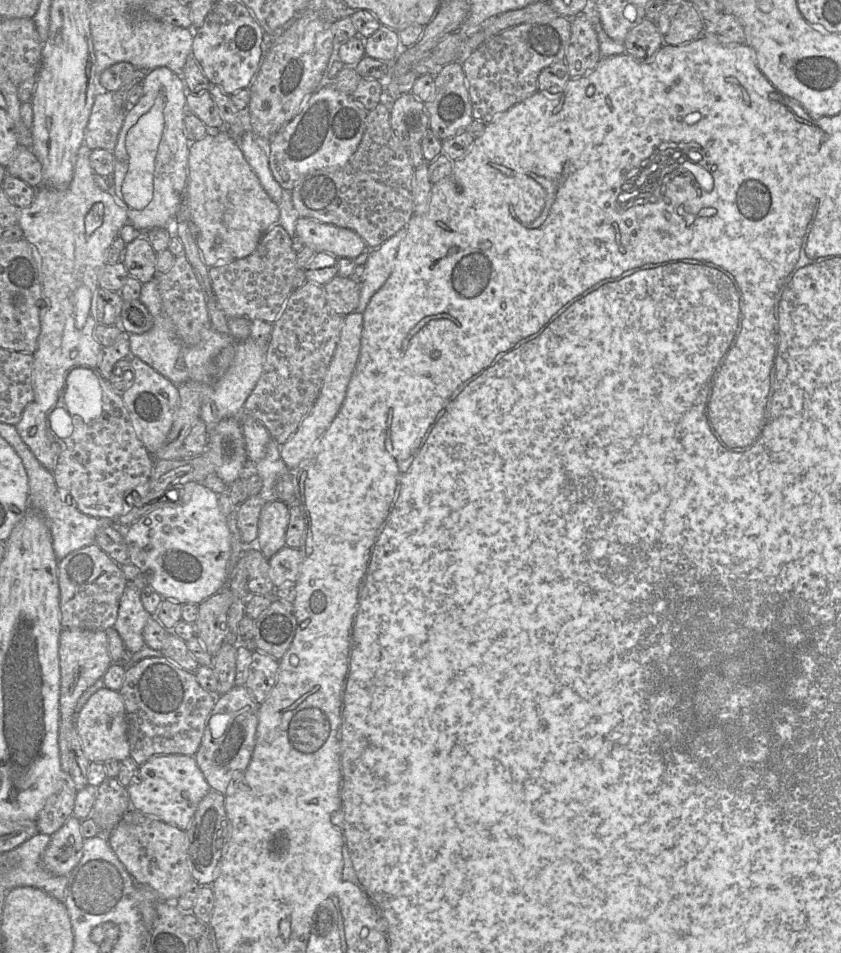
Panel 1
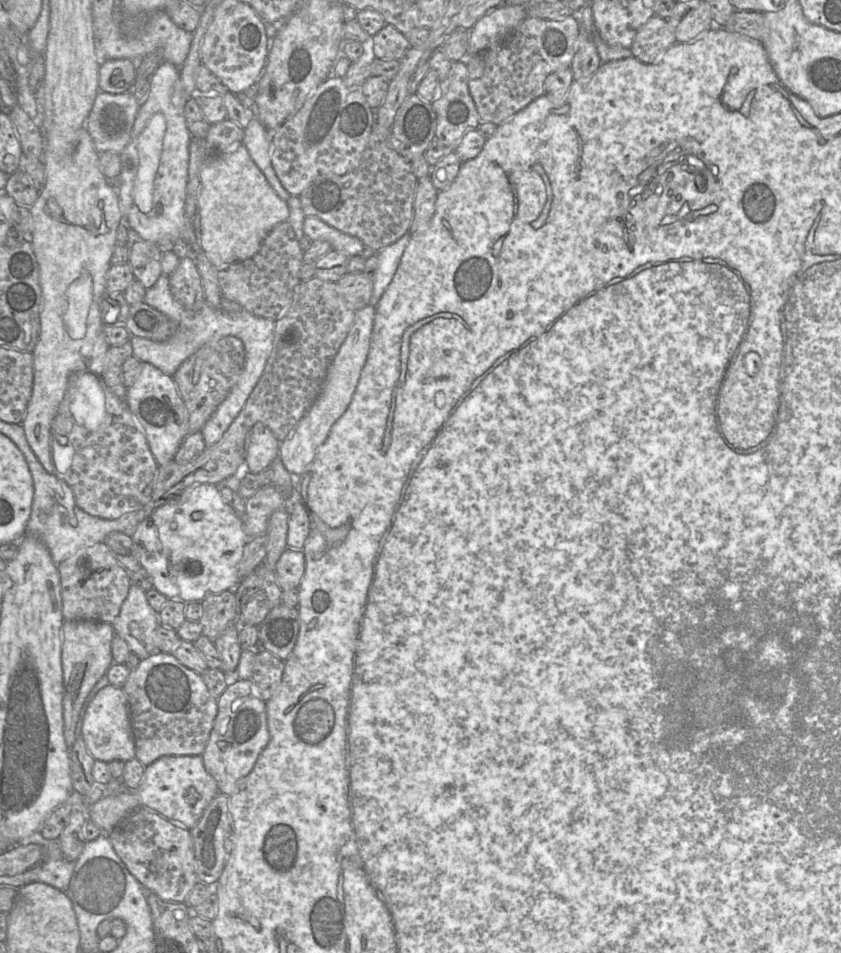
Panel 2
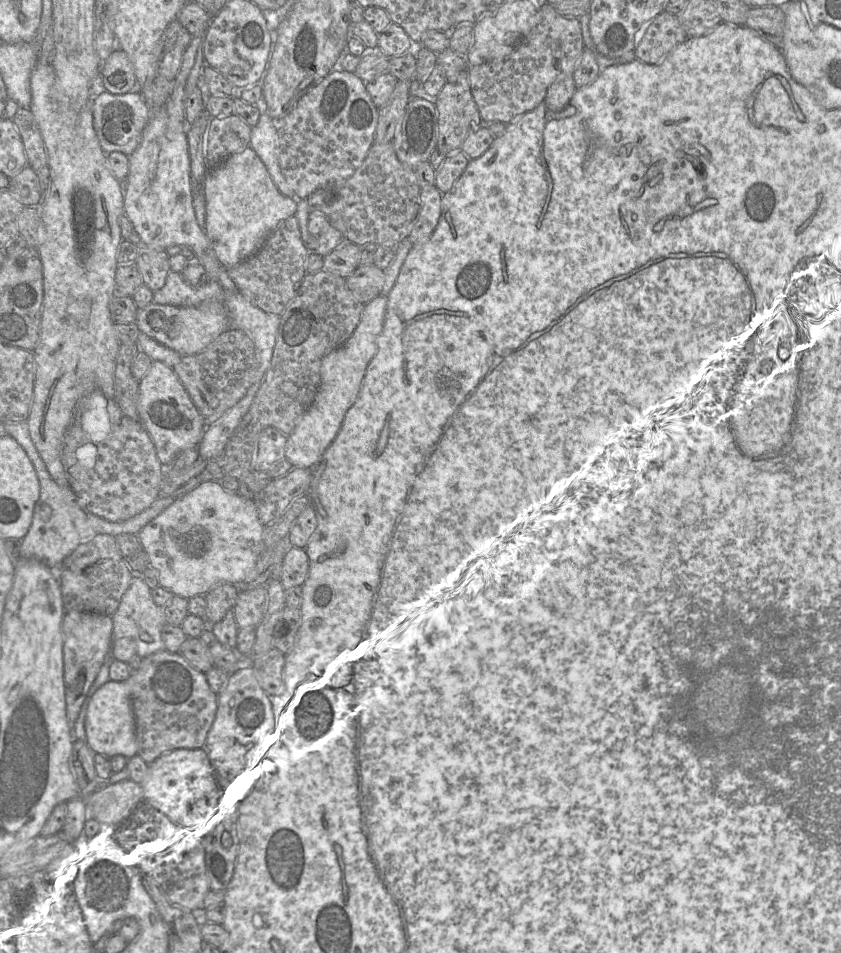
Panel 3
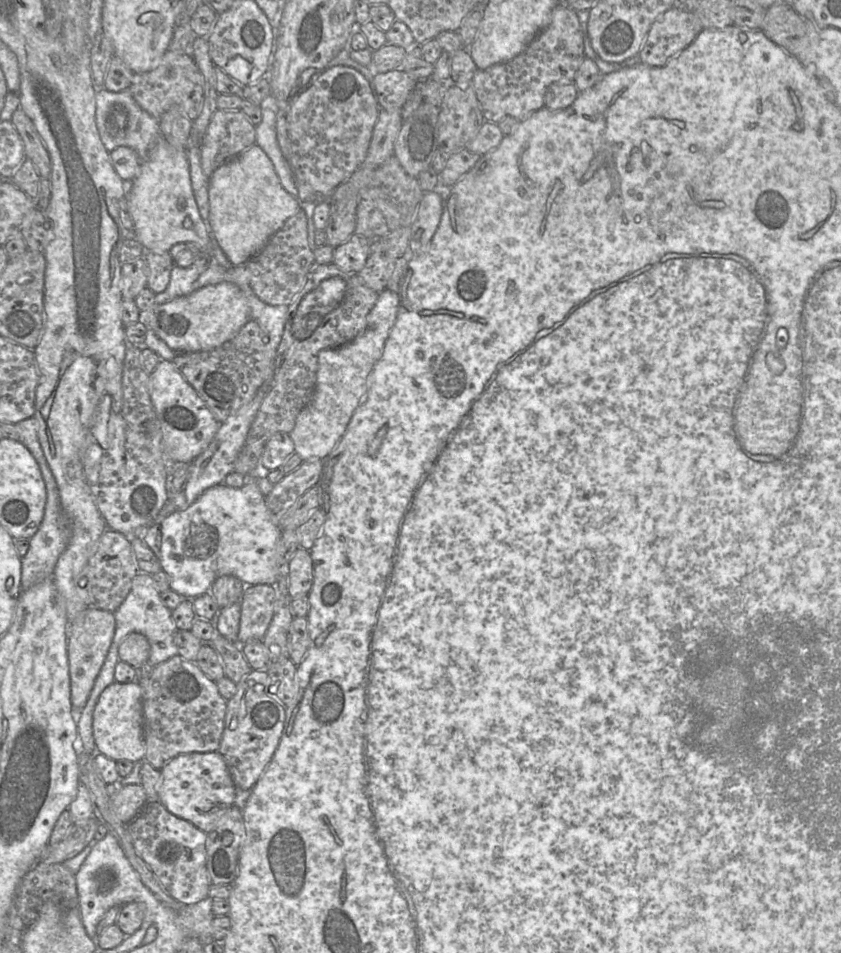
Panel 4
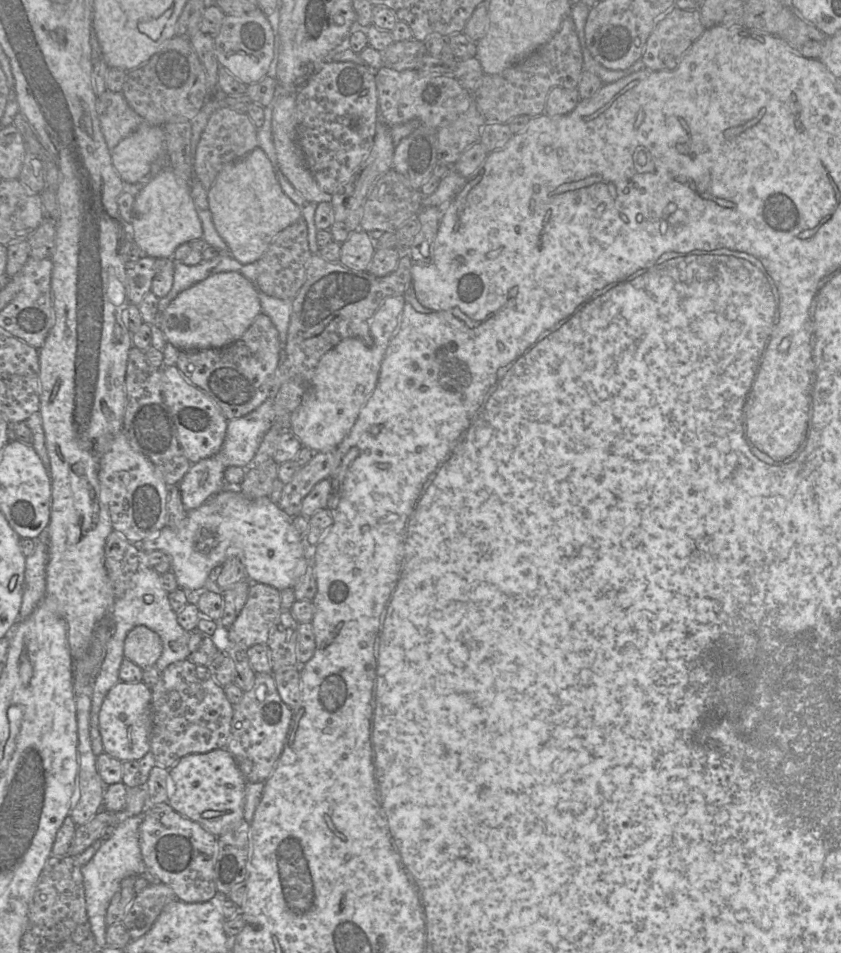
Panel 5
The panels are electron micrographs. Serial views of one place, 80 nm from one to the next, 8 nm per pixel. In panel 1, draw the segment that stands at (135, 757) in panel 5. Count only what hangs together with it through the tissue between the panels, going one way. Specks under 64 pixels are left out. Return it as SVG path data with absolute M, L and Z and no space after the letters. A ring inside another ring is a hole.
M103 687L94 693L75 718L75 728L90 762L122 761L130 756L126 710L118 691Z

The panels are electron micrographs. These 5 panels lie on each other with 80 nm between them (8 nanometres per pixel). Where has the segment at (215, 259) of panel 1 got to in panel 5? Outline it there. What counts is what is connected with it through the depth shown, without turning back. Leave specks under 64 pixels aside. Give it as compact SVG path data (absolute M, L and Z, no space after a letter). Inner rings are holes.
M259 147L221 169L208 190L208 204L216 231L242 264L259 260L274 237L302 217L301 207L284 193L269 158Z

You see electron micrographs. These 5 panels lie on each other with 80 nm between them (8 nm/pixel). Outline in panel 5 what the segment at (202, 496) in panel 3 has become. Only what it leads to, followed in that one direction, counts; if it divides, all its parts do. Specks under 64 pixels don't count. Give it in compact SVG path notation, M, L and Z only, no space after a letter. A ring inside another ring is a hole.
M240 486L237 489L222 489L196 509L187 511L185 519L177 529L165 526L153 539L145 539L134 544L140 551L159 550L172 557L172 572L179 588L192 591L203 591L204 586L213 569L222 566L230 557L237 557L245 566L247 578L250 582L259 582L270 585L281 591L293 588L296 581L302 576L309 560L309 547L305 539L300 538L293 527L292 518L283 512L269 497L251 500L245 497Z

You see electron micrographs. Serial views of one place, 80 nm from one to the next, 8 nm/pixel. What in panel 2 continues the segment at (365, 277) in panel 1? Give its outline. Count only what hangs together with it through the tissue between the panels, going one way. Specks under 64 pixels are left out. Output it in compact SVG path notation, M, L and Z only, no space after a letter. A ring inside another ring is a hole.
M407 232L394 243L376 250L378 266L372 273L373 291L369 304L376 307L382 295L390 285L402 255L411 240L411 233Z

